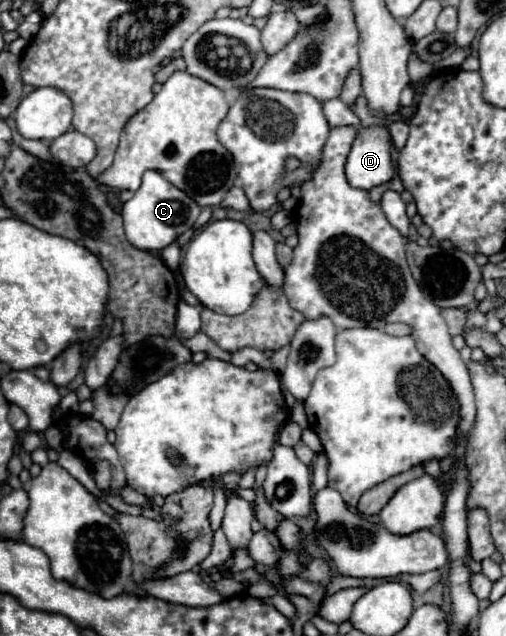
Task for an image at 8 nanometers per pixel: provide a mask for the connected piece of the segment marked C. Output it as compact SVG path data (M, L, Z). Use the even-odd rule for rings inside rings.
M145 171L141 187L123 204L123 225L127 239L143 251L161 251L171 245L181 233L191 229L201 207L181 189L171 185L159 171Z

